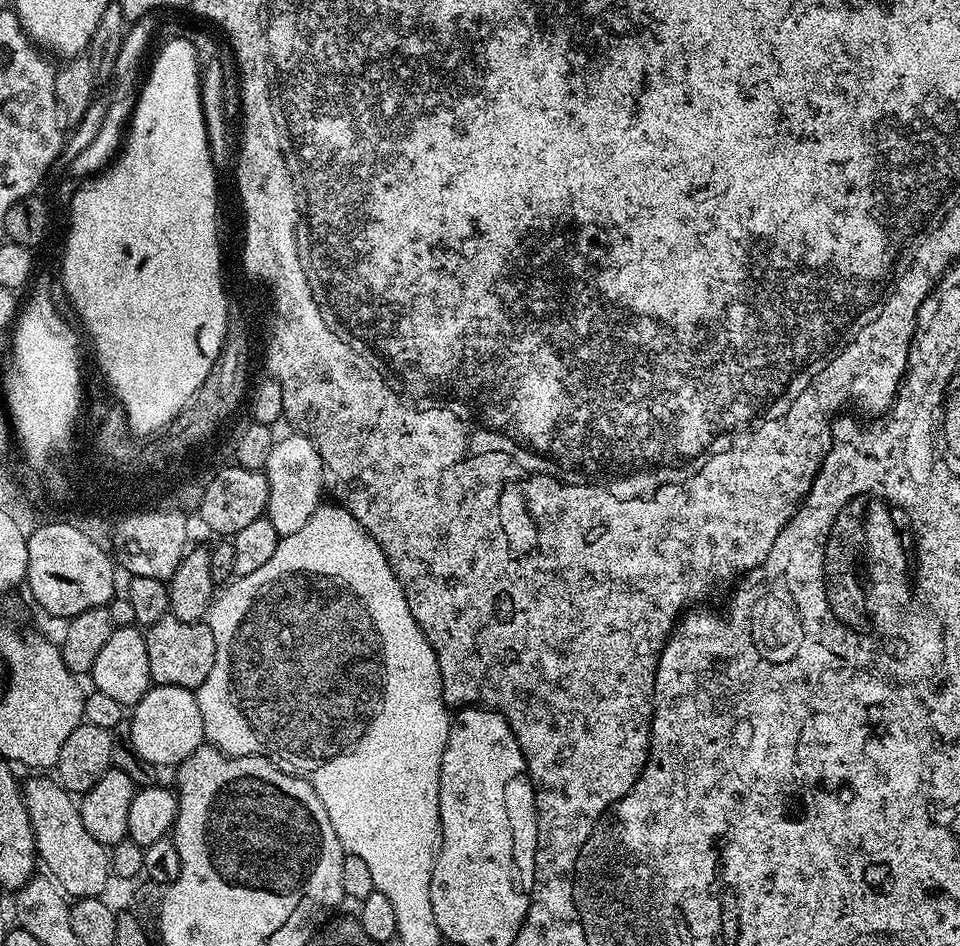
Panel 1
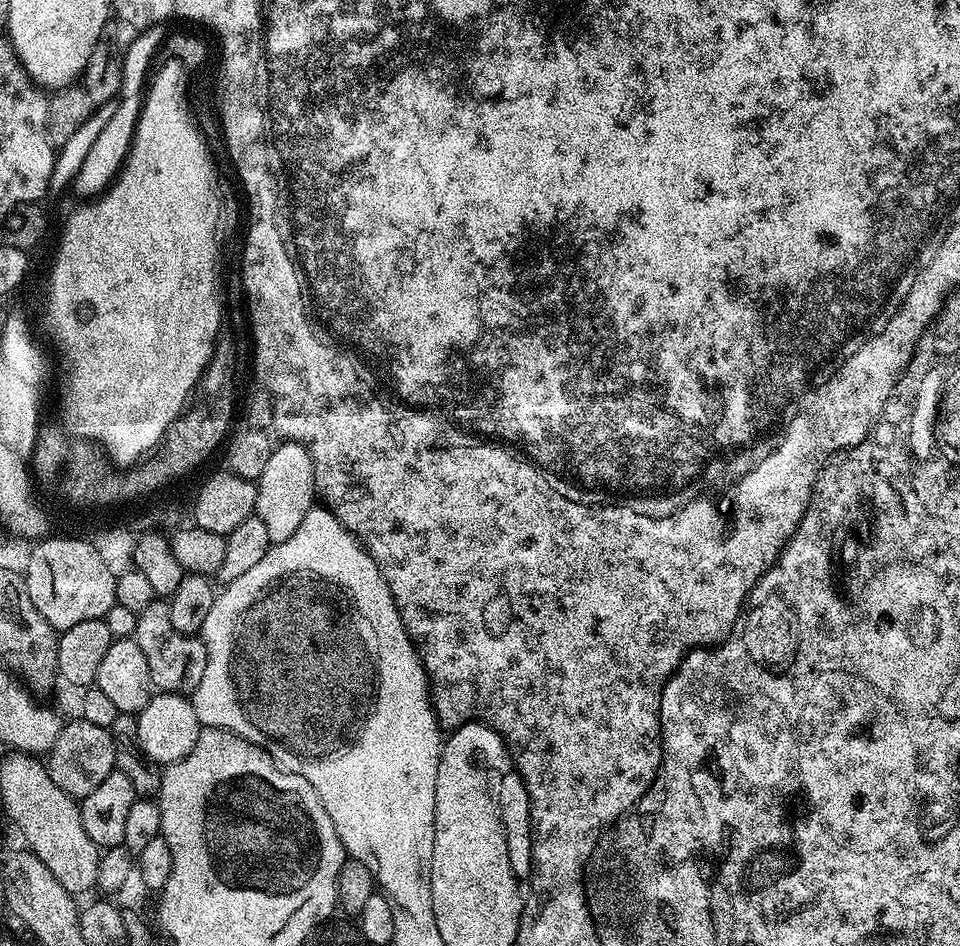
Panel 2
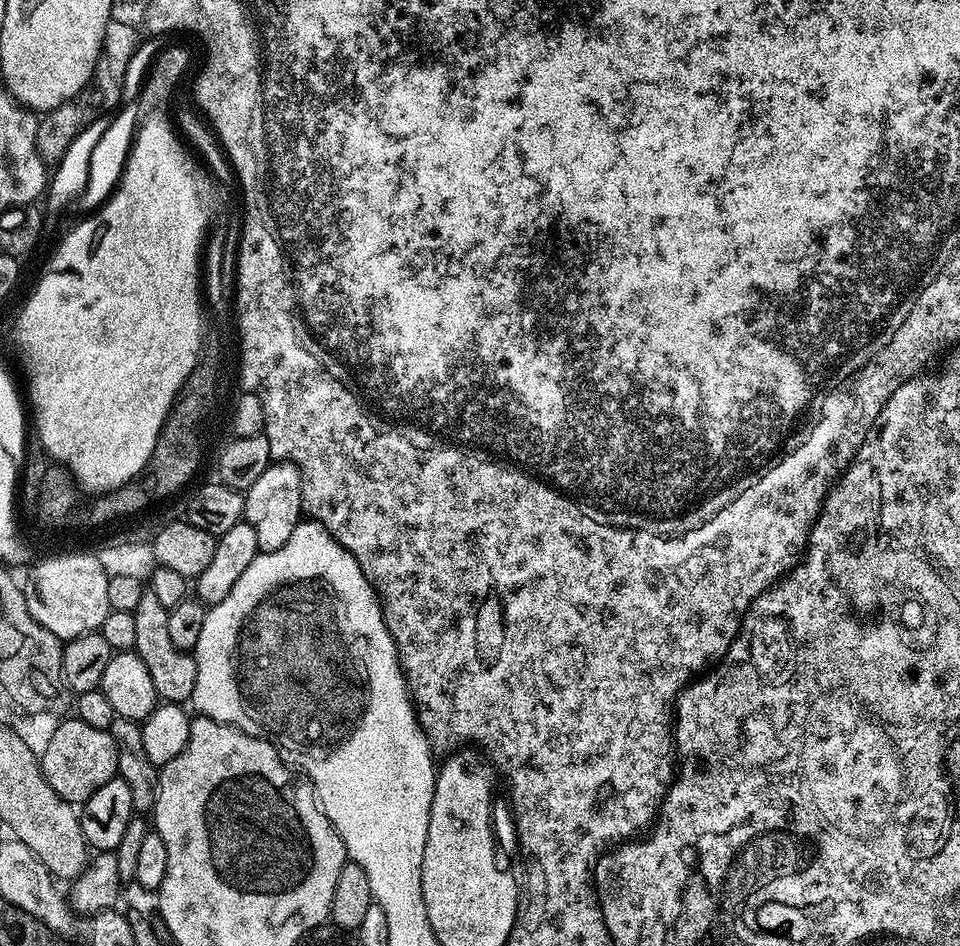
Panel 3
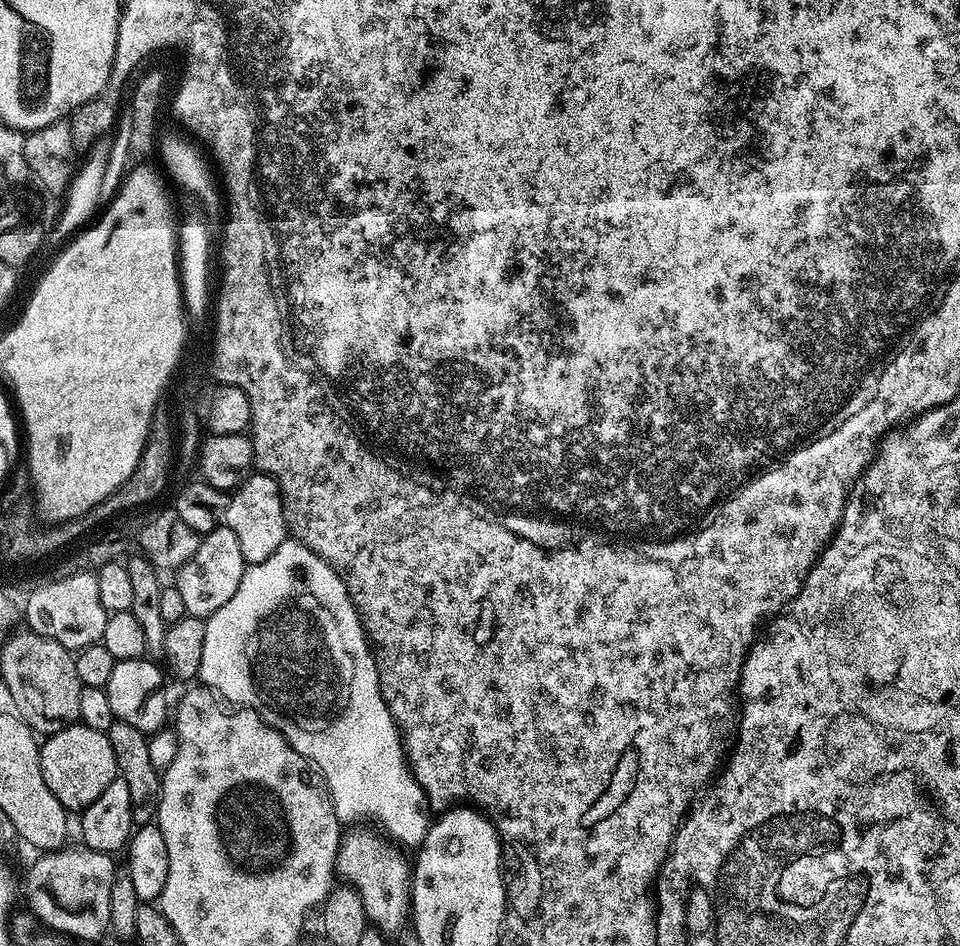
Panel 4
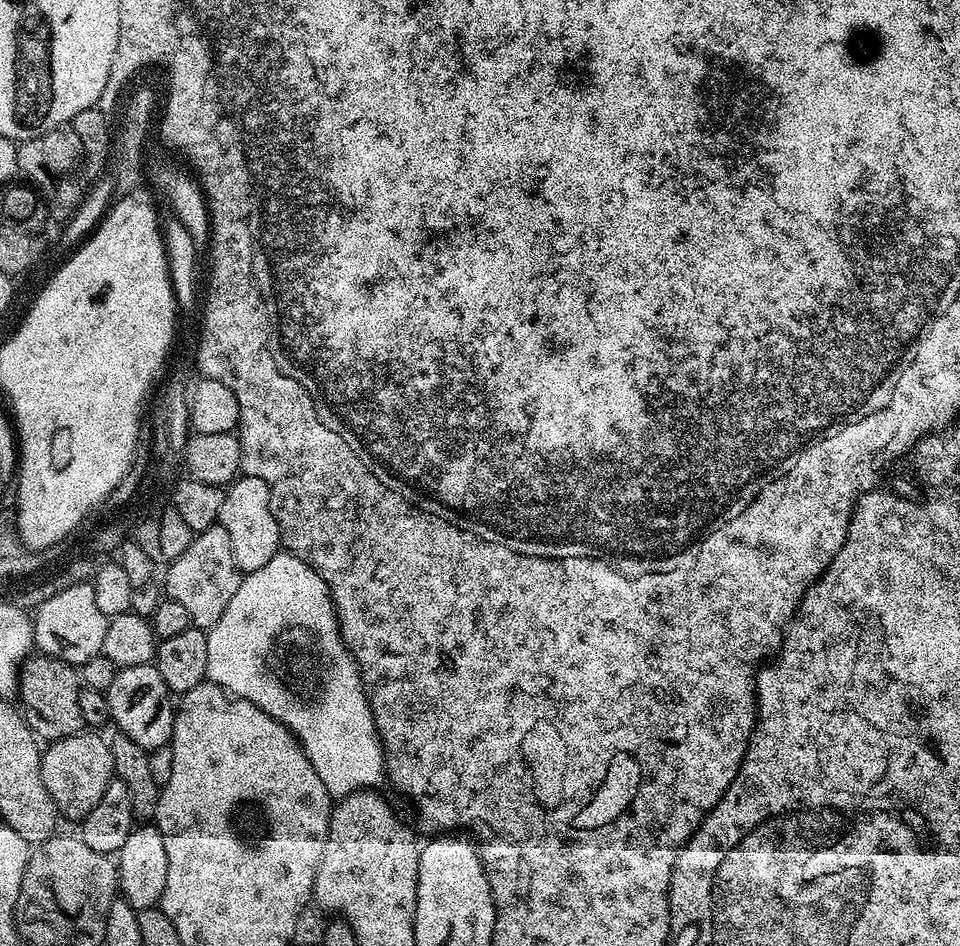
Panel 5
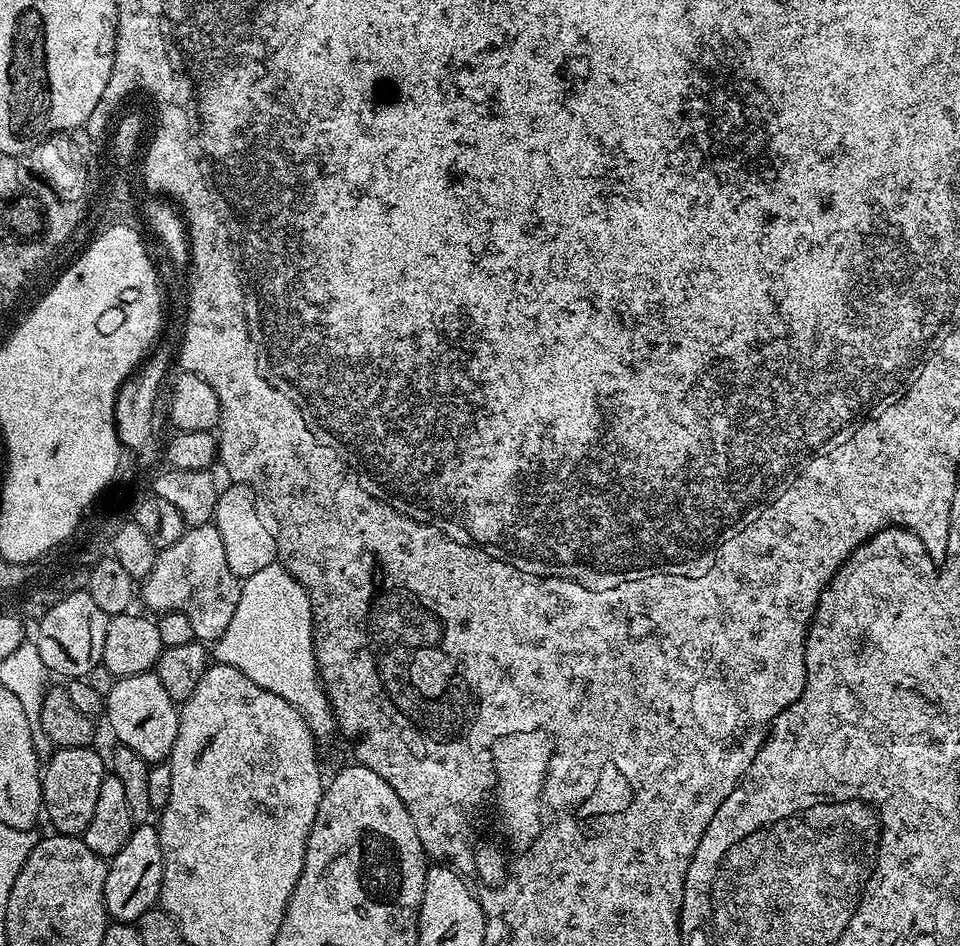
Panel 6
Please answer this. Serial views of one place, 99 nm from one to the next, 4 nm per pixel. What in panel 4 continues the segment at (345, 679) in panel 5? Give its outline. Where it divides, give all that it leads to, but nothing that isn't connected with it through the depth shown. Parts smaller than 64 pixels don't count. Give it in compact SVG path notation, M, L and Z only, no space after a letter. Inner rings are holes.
M295 538L285 540L282 546L266 562L251 565L250 570L245 571L244 580L238 582L238 590L222 610L215 612L206 620L206 642L202 645L202 666L198 677L203 687L212 689L221 701L227 702L236 708L247 708L250 712L257 712L261 720L266 721L286 742L294 749L303 760L307 760L318 773L323 787L332 799L332 805L336 808L336 816L341 822L356 820L359 816L369 816L377 820L390 835L404 844L418 846L424 840L430 823L429 813L426 811L426 801L422 786L414 778L407 755L404 751L404 742L396 720L392 716L384 694L380 689L380 671L376 665L374 649L369 641L368 633L364 631L364 623L360 620L360 612L348 592L348 582L336 567L319 556L314 550L307 548Z

